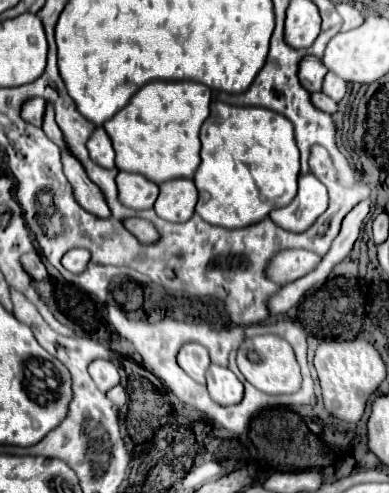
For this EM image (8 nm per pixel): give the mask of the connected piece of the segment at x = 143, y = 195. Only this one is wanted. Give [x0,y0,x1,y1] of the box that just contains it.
[116,171,158,209]

